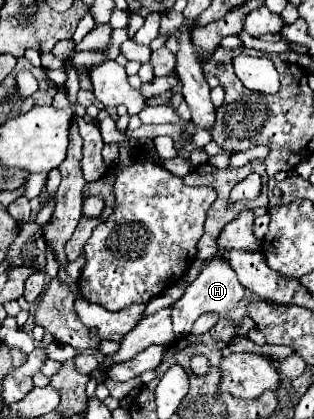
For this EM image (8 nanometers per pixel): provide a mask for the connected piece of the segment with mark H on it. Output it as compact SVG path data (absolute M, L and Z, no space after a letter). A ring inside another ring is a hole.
M213 261L213 265L207 265L201 271L201 275L187 287L185 295L173 303L173 307L171 307L171 321L173 321L175 335L177 337L187 335L191 331L195 319L205 315L205 313L215 313L215 315L231 313L239 305L243 295L245 295L245 289L237 281L237 275L233 273L233 269L229 269L229 265L225 265L223 261Z

